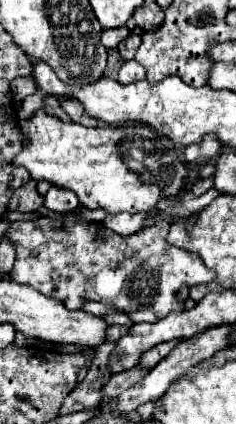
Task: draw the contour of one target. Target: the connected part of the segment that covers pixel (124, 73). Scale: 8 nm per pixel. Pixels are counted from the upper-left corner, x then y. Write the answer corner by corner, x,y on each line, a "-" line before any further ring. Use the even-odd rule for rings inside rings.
125,61
119,69
119,77
117,81
123,81
123,83
129,83
129,81
139,81
139,79
145,79
145,69
143,65
139,65
137,61

